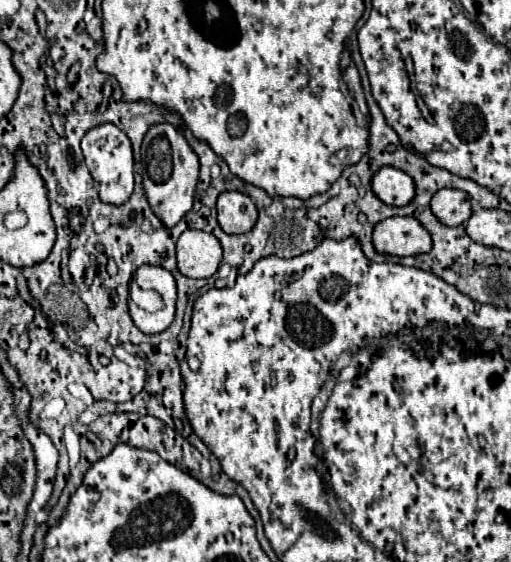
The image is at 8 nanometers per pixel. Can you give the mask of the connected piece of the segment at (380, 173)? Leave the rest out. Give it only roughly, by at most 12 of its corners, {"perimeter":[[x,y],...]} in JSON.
{"perimeter":[[396,167],[372,175],[372,191],[386,205],[408,205],[414,181]]}

